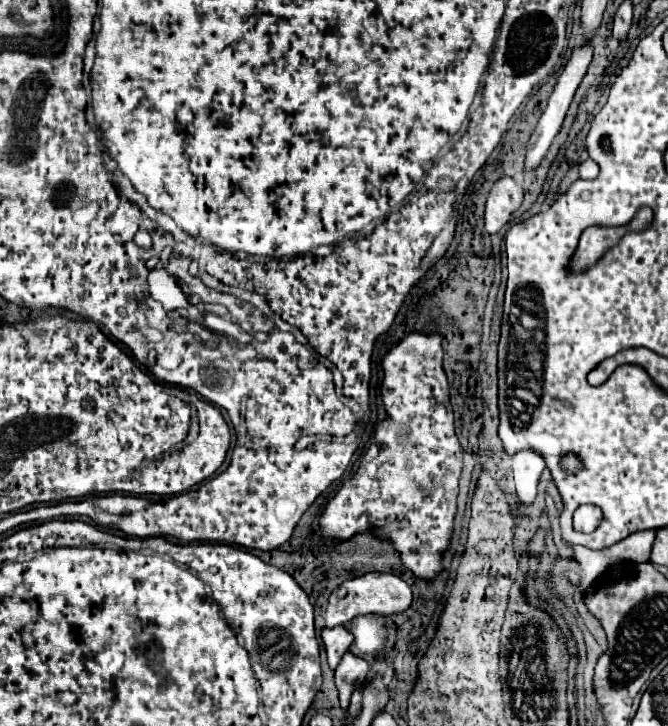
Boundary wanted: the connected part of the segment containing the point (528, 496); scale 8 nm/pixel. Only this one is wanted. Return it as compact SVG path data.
M518 450L518 454L512 456L512 472L516 482L518 498L526 504L530 504L536 498L536 486L542 470L546 468L544 458L534 450Z

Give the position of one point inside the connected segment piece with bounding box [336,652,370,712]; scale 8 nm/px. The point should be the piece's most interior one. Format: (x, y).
(352, 671)

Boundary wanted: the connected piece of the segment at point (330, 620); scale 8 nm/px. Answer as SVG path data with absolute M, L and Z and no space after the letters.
M368 572L360 578L346 580L342 586L338 586L328 600L328 608L326 608L324 616L326 616L326 626L334 628L334 626L342 626L362 614L394 616L394 614L408 610L410 604L412 604L412 590L402 578L398 578L394 574L384 574L384 572Z

